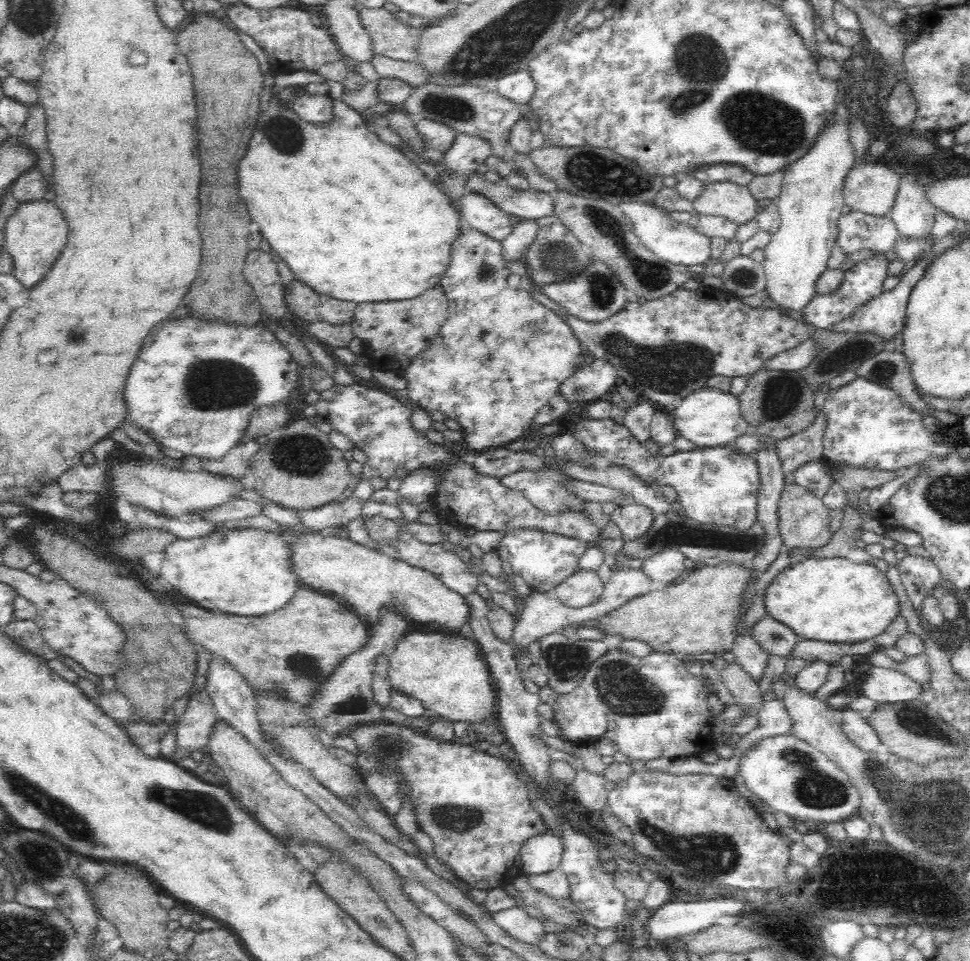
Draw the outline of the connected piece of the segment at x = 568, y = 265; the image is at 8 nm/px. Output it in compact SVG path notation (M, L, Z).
M561 222L539 227L522 261L535 288L567 281L578 276L594 260L592 253Z

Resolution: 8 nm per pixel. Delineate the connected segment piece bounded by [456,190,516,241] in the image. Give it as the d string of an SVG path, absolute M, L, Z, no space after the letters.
M468 191L456 205L463 221L496 240L504 240L514 228L516 220L479 192Z

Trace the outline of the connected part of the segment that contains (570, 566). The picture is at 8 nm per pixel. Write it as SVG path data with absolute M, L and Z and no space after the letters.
M516 529L502 537L496 548L498 556L504 562L509 562L515 574L522 576L522 580L534 591L546 592L556 588L569 576L580 569L580 558L589 545L577 538L552 535L528 529Z

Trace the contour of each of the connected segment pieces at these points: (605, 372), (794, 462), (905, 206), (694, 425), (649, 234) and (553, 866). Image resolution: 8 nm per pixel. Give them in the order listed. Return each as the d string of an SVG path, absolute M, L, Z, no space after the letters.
M594 359L591 364L583 364L582 367L568 380L560 385L559 394L564 396L570 403L585 402L591 403L602 398L612 391L617 381L616 367L610 362L601 359Z
M822 411L806 430L778 441L776 451L784 475L793 474L804 462L824 459L822 438L825 426L826 416Z
M905 174L900 179L893 209L888 214L899 238L924 241L931 234L936 211L922 191L922 181L912 174Z
M702 388L688 394L676 409L669 411L669 415L678 434L698 447L728 445L738 436L750 432L748 423L741 416L738 398L715 388Z
M623 202L618 205L627 216L638 240L660 260L688 267L694 266L694 264L702 265L711 257L711 238L695 231L689 223L679 223L670 217L667 211L655 207L653 204Z
M552 832L538 834L522 846L521 871L526 875L544 875L557 870L561 863L564 846Z

